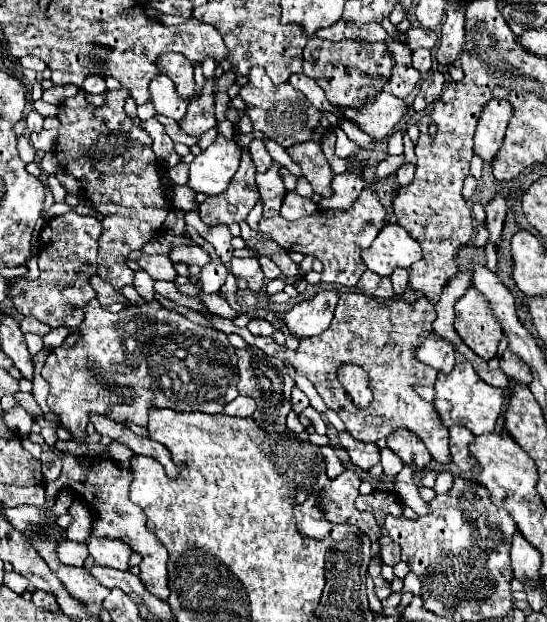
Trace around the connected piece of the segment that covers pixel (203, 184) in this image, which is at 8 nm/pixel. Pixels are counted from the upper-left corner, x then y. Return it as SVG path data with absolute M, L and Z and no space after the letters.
M217 136L215 142L189 164L187 186L205 196L217 196L225 192L239 168L239 158L241 150L237 148L235 140Z

